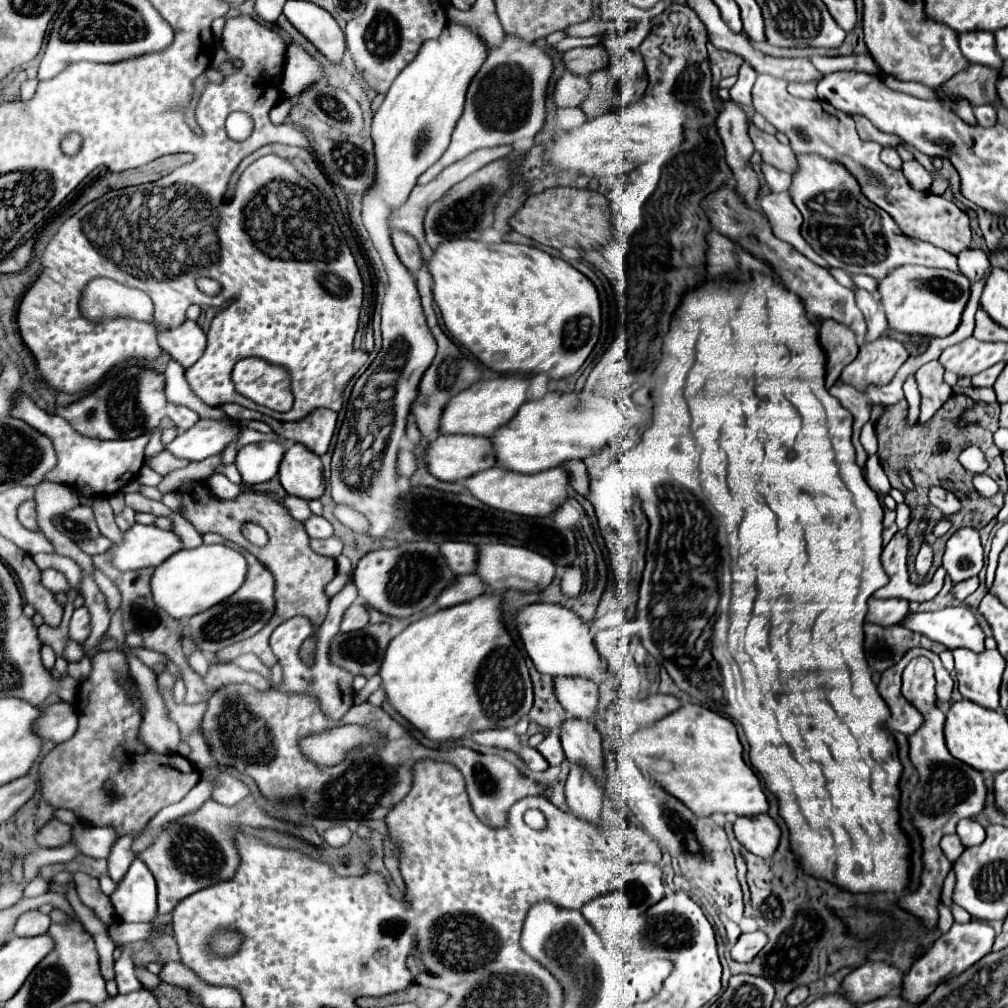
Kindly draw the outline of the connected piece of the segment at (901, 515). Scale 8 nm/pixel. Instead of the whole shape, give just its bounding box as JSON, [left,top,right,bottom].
[896,503,910,529]

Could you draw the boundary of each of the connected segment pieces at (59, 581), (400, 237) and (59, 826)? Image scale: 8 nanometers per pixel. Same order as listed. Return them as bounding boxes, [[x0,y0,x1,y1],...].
[[42,569,68,593],[392,231,422,275],[36,819,70,847]]

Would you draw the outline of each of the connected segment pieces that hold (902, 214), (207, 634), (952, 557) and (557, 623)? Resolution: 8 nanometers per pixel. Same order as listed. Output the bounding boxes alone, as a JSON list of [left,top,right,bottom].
[[752,75,972,255],[188,533,274,655],[942,527,984,583],[516,603,608,681]]

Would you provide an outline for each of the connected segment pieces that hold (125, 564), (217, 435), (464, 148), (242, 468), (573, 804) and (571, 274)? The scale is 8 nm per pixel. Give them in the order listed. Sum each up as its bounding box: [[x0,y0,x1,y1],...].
[[108,523,182,571],[166,419,240,461],[418,35,552,185],[236,439,286,485],[564,765,604,825],[428,239,600,379]]

